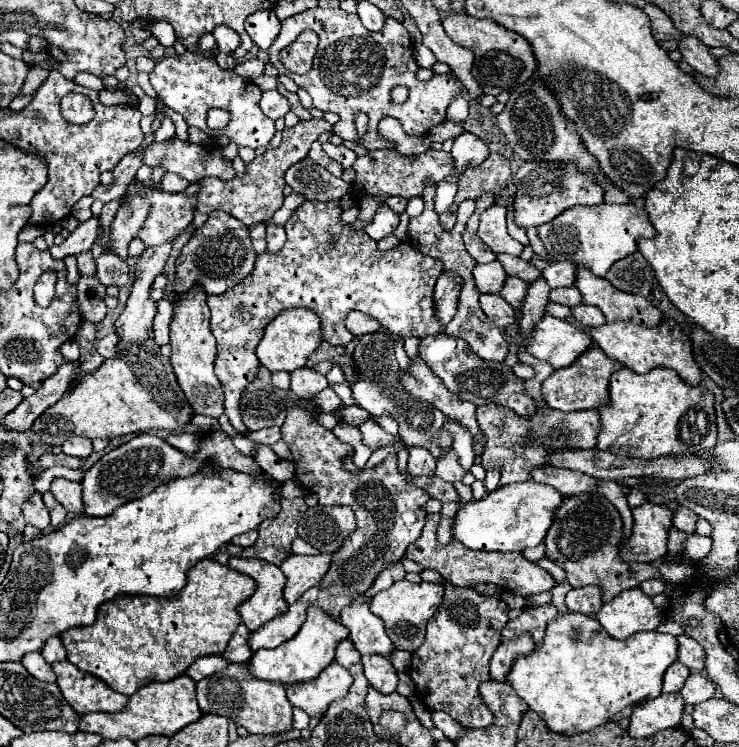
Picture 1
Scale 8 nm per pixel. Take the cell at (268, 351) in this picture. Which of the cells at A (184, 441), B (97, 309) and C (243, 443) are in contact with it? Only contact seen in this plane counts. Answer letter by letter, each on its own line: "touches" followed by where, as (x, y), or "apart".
A: apart
B: apart
C: apart

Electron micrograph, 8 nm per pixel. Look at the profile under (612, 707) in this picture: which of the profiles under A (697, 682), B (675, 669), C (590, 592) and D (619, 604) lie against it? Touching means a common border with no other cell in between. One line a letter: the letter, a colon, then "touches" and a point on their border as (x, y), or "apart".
A: apart
B: touches (663, 675)
C: touches (582, 614)
D: touches (620, 638)

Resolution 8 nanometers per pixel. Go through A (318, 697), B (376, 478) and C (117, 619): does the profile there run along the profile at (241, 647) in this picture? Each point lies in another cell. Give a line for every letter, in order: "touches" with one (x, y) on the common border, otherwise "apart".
A: apart
B: touches (248, 644)
C: touches (231, 636)

